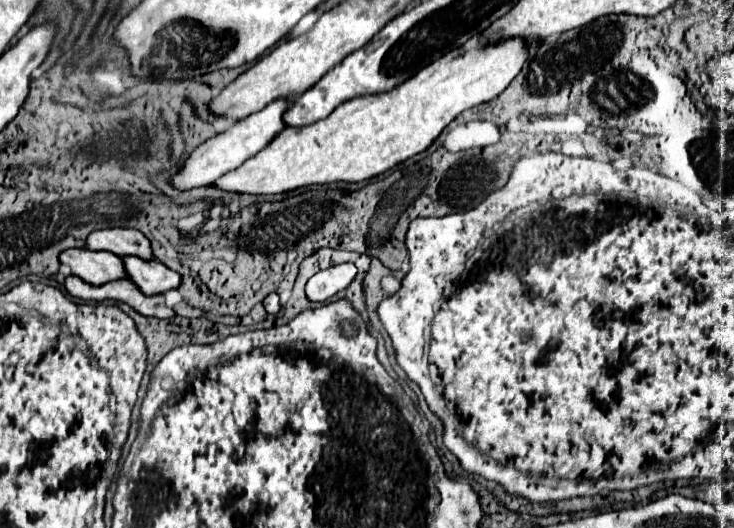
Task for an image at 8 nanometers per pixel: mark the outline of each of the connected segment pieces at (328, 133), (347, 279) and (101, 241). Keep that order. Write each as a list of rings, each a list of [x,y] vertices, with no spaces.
[[[477,36],[459,50],[451,50],[451,54],[439,58],[439,62],[431,62],[431,66],[425,66],[419,74],[403,82],[403,86],[387,94],[355,98],[315,124],[285,128],[259,154],[217,178],[213,186],[223,192],[267,196],[313,184],[353,184],[375,178],[427,150],[441,130],[463,110],[499,96],[537,46],[523,46],[517,38],[501,44],[481,44]]]
[[[347,262],[347,264],[339,264],[339,266],[331,266],[327,270],[321,270],[317,272],[305,286],[305,292],[307,292],[307,298],[311,302],[323,302],[323,300],[329,300],[333,298],[337,292],[345,290],[353,278],[357,274],[357,268],[355,264]]]
[[[133,228],[95,230],[87,238],[87,248],[113,252],[115,256],[137,256],[137,258],[145,258],[147,262],[155,260],[149,240],[139,230]]]

